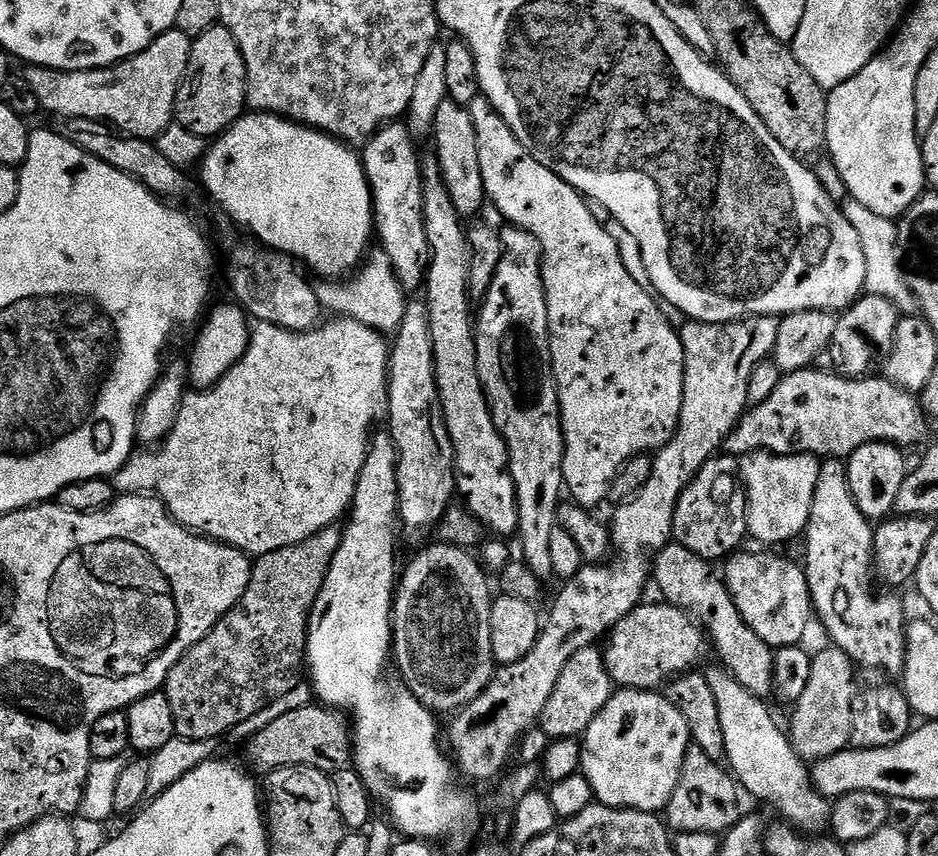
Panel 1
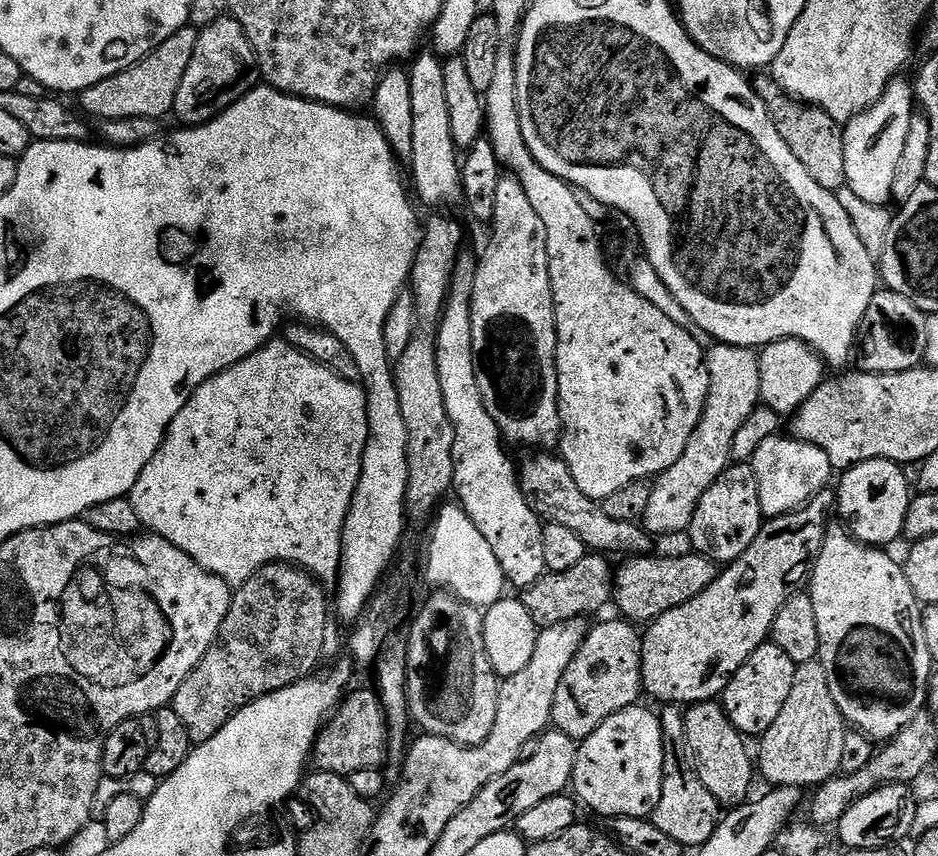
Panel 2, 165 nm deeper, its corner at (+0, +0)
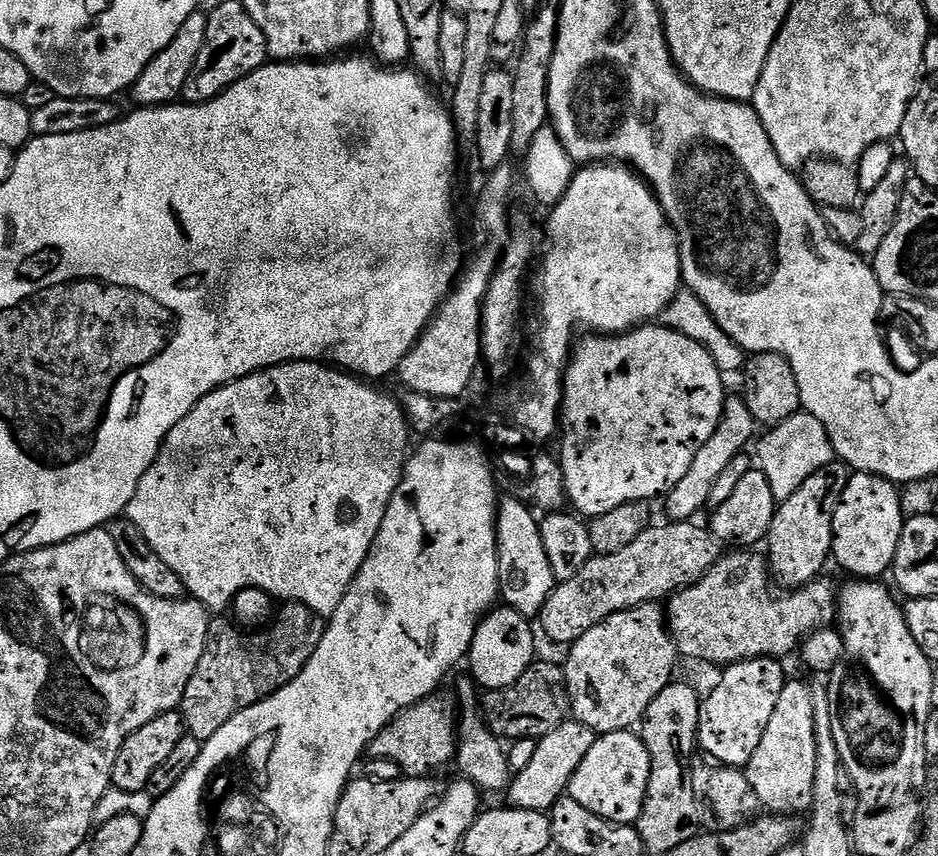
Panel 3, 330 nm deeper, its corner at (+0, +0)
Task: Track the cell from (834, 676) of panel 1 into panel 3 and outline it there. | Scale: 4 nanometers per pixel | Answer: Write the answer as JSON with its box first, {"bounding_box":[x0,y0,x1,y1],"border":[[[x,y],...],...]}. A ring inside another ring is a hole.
{"bounding_box":[746,679,818,814],"border":[[[789,679],[781,696],[778,697],[778,707],[774,709],[774,715],[770,718],[770,726],[766,726],[766,734],[762,734],[762,742],[758,742],[758,750],[754,750],[746,766],[750,786],[754,786],[754,794],[758,794],[761,805],[769,813],[801,814],[800,812],[807,813],[812,808],[812,791],[818,762],[814,712],[812,688],[804,685],[800,680]]]}

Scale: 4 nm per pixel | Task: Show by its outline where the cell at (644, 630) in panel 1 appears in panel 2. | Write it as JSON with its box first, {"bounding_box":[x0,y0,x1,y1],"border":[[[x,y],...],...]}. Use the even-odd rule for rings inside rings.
{"bounding_box":[640,487,836,706],"border":[[[831,487],[816,493],[807,504],[795,508],[781,516],[765,519],[758,530],[758,538],[750,542],[746,554],[733,560],[717,575],[714,582],[702,594],[690,598],[682,606],[674,606],[674,610],[666,610],[657,620],[643,629],[640,645],[642,646],[642,682],[643,691],[648,692],[664,706],[687,706],[716,700],[723,697],[726,686],[738,670],[758,650],[758,646],[769,643],[772,627],[786,602],[797,595],[800,588],[809,583],[812,568],[816,564],[818,554],[822,550],[824,535],[830,523],[828,511],[833,511],[836,493]]]}

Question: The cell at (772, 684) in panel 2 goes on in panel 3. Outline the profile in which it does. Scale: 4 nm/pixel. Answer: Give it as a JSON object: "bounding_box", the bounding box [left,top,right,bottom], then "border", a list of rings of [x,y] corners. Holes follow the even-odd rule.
{"bounding_box":[698,656,786,769],"border":[[[759,656],[753,660],[739,660],[736,664],[727,665],[720,676],[720,681],[712,688],[709,696],[703,697],[700,706],[700,734],[698,748],[705,757],[715,763],[727,764],[729,768],[743,769],[750,762],[754,750],[758,750],[758,742],[762,742],[762,734],[766,734],[766,726],[770,726],[770,718],[778,707],[778,697],[786,683],[784,668],[774,656]]]}

